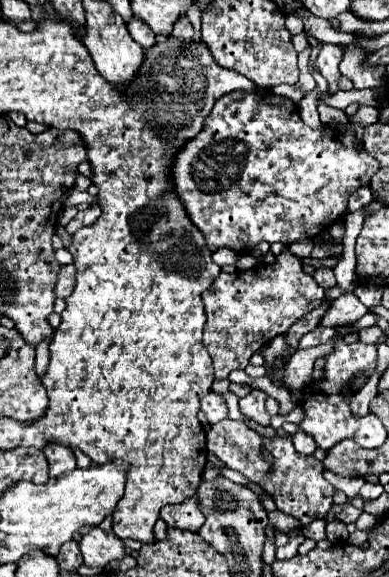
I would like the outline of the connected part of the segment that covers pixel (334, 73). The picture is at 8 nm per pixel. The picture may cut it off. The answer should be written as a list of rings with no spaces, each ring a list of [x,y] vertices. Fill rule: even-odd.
[[[321,45],[319,55],[317,55],[317,69],[329,81],[331,93],[339,91],[335,79],[341,77],[341,73],[339,73],[339,61],[341,59],[343,59],[343,49],[339,45]]]

